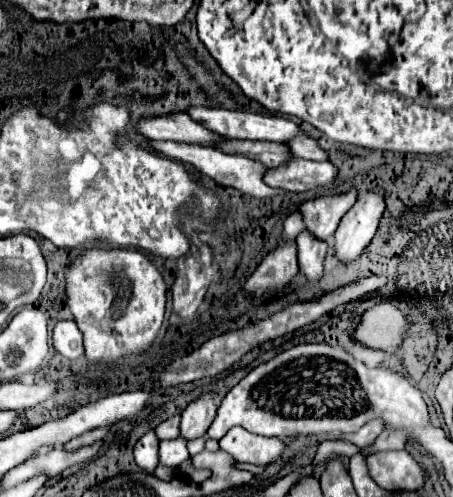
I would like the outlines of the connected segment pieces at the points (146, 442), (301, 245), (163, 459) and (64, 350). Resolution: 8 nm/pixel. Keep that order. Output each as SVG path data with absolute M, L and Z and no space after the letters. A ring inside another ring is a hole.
M150 430L148 434L144 434L136 446L134 446L134 460L136 464L144 470L154 474L156 466L158 466L158 440L154 430Z
M300 232L296 238L298 244L298 268L300 274L306 278L306 282L314 284L320 282L322 278L322 268L324 268L324 256L326 256L326 242L312 240L308 232Z
M176 438L176 440L164 440L160 444L160 464L168 468L178 468L184 460L188 460L190 454L186 450L186 442Z
M64 320L58 322L54 326L54 334L52 334L52 342L56 352L60 352L64 358L76 360L80 356L84 356L84 346L82 346L82 332L78 330L74 320Z

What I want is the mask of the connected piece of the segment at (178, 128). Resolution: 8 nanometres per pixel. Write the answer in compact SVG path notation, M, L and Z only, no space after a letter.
M168 114L158 118L146 118L136 128L150 140L170 140L198 146L218 146L222 136L204 128L188 114Z

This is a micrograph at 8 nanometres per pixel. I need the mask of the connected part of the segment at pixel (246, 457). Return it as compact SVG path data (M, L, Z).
M232 428L220 440L220 448L228 452L236 462L268 466L282 456L286 444L280 438L266 438L266 436L250 434L244 428Z

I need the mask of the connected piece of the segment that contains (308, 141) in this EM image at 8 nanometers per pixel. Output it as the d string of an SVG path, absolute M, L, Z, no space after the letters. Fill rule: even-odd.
M304 136L304 140L296 140L296 144L288 144L288 148L292 148L292 152L296 152L298 158L306 158L306 160L328 160L328 154L318 146L318 142L310 136Z

